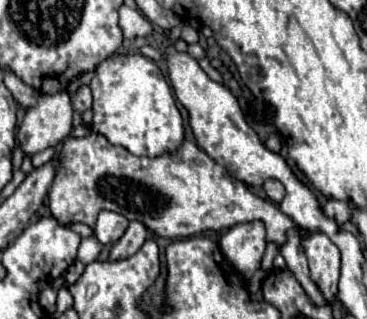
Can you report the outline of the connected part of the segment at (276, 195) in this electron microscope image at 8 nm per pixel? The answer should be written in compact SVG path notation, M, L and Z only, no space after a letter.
M267 179L267 181L263 183L263 189L265 189L265 193L269 195L269 199L275 201L275 203L281 203L283 197L285 197L285 187L283 187L283 183L277 181L277 179Z

